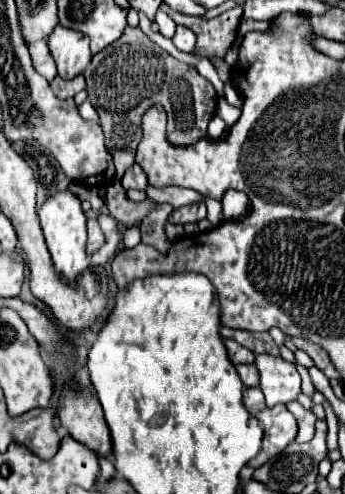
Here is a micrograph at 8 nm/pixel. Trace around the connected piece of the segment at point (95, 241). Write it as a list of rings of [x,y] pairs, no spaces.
[[[88,220],[88,254],[94,254],[104,244],[104,232],[98,226],[98,220]]]

